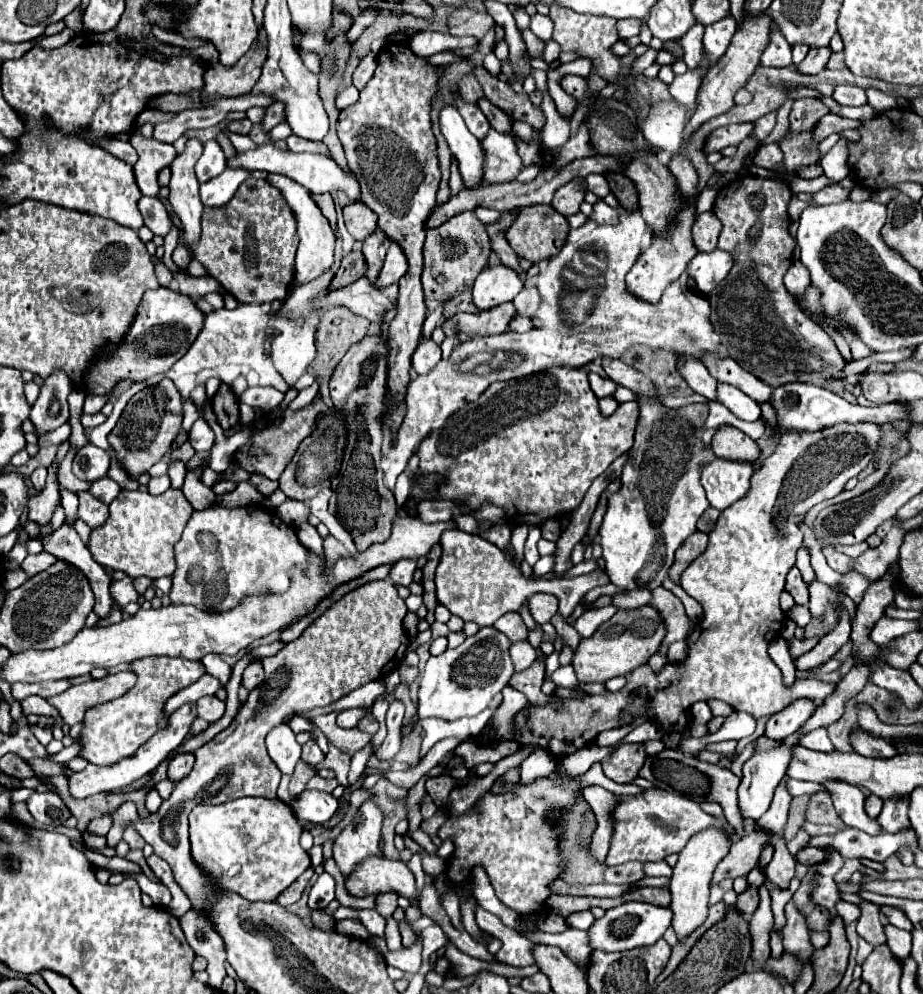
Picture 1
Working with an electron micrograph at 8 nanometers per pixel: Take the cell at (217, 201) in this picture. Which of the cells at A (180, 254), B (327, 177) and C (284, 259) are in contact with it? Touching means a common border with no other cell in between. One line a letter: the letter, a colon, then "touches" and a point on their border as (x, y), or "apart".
A: apart
B: touches (239, 168)
C: touches (230, 199)

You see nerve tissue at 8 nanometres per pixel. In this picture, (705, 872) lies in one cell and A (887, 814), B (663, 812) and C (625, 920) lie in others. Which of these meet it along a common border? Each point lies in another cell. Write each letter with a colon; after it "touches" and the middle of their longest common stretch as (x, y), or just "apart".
A: apart
B: touches (705, 828)
C: touches (672, 915)

